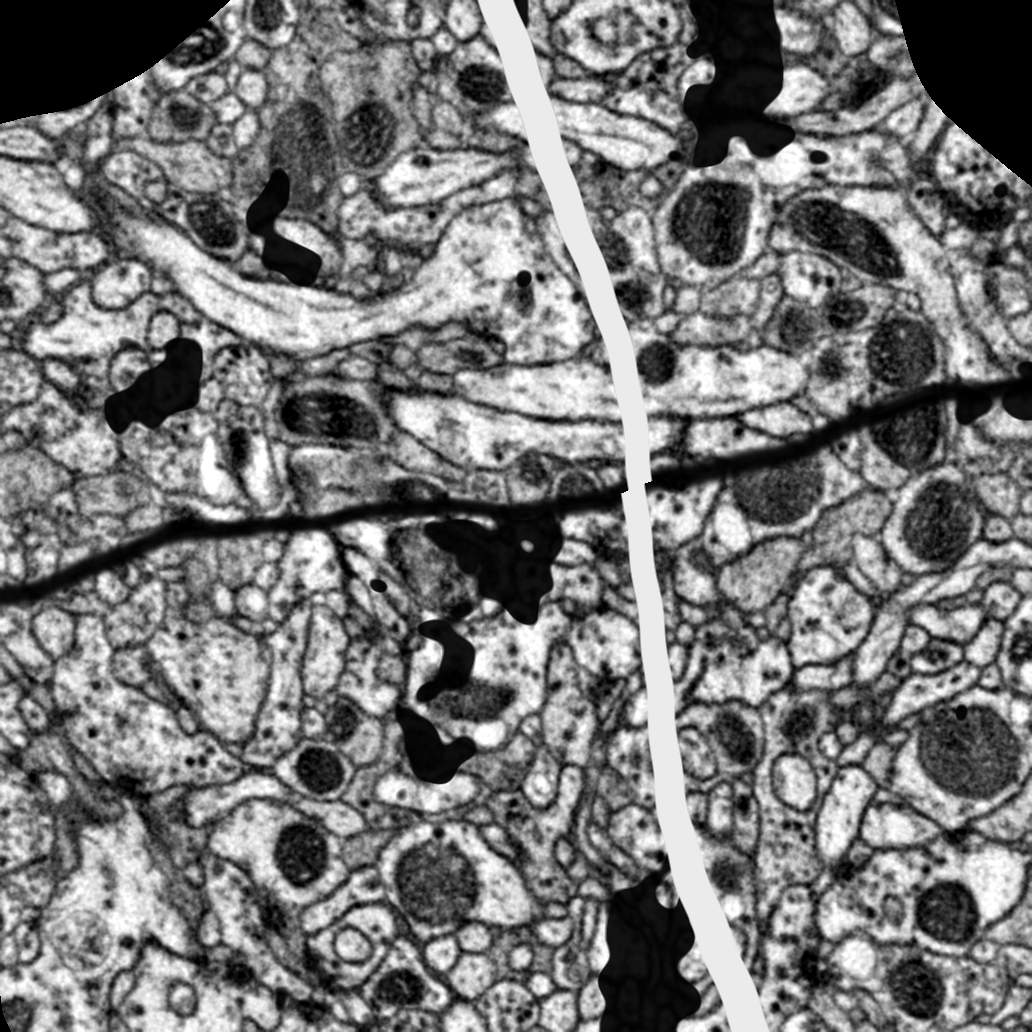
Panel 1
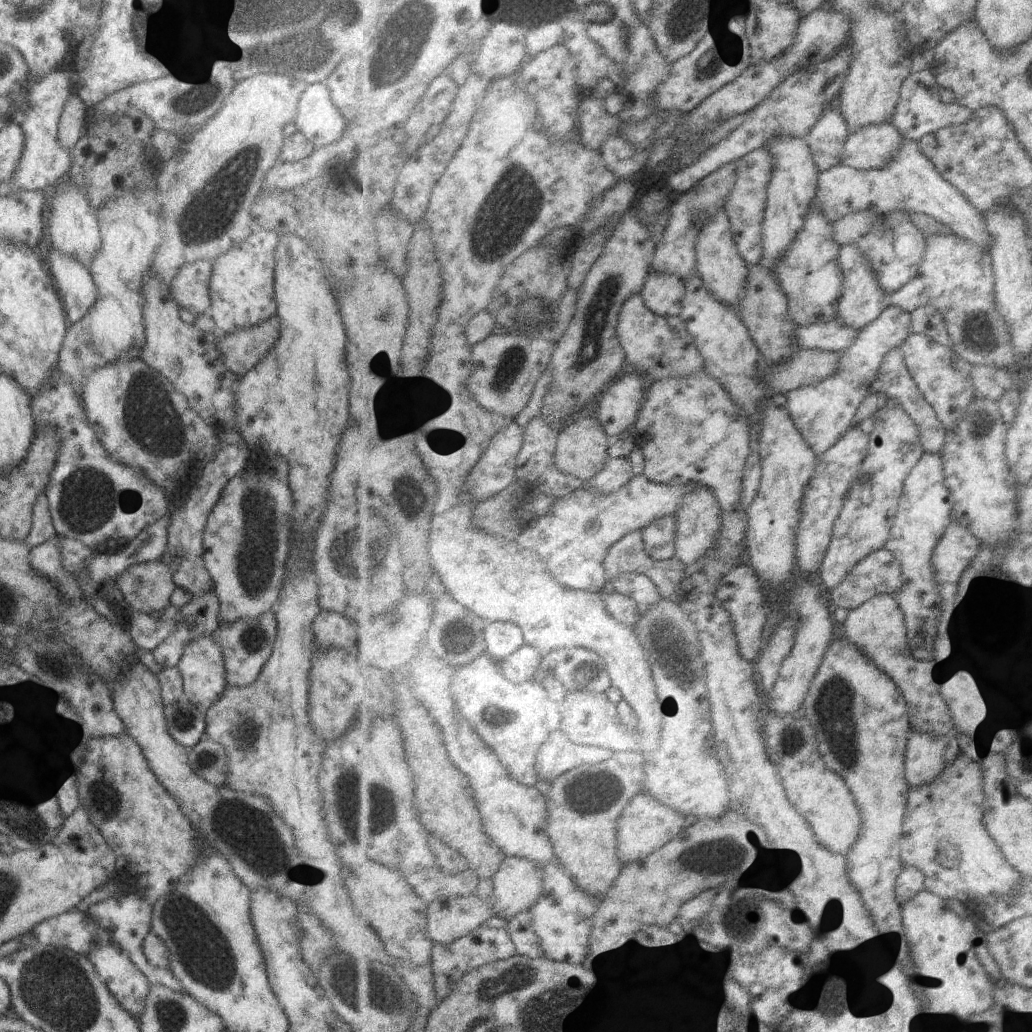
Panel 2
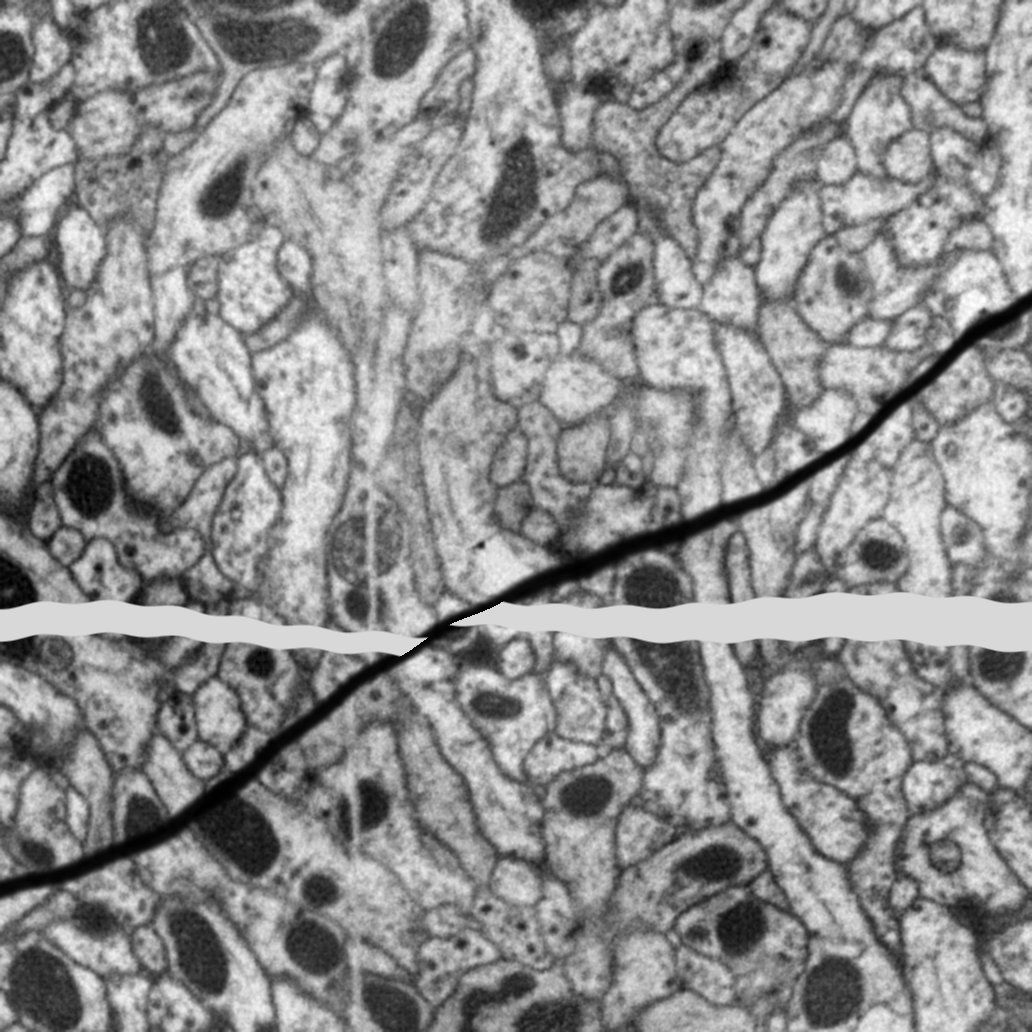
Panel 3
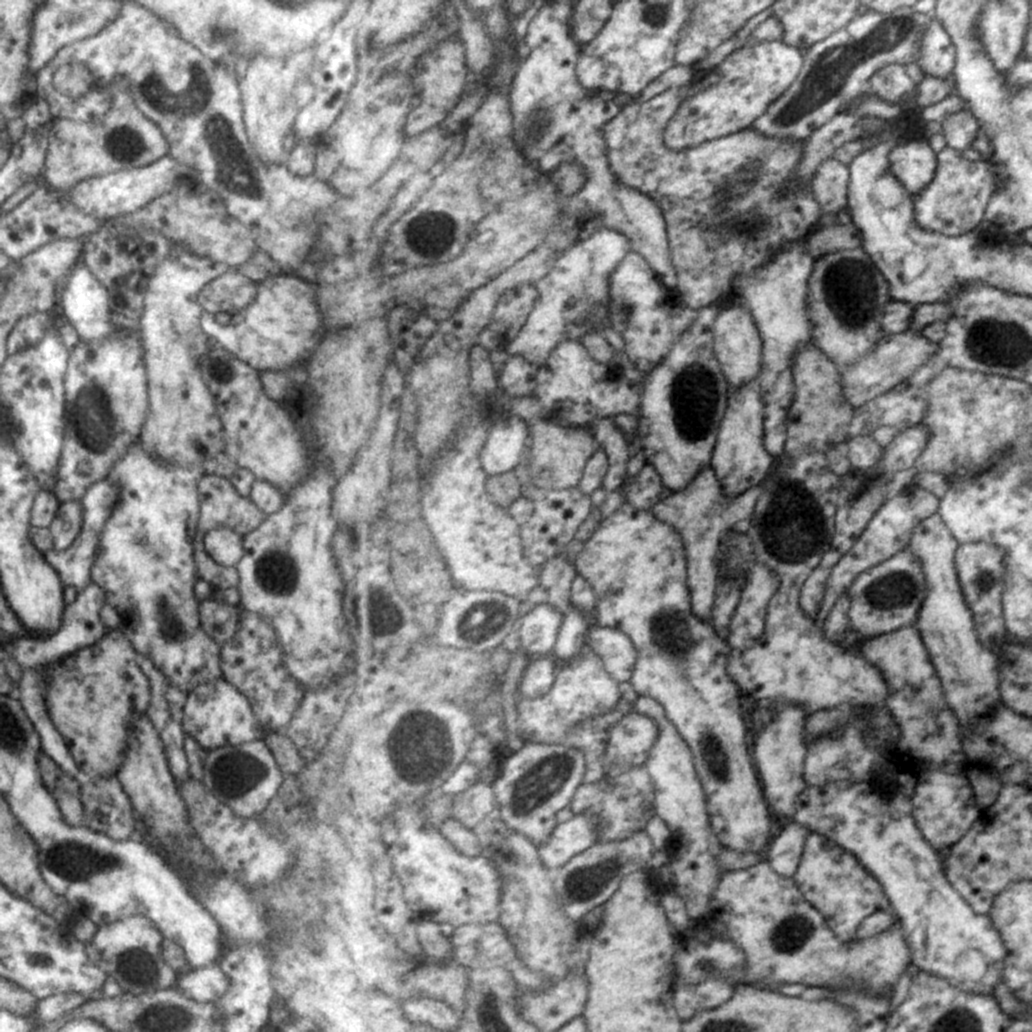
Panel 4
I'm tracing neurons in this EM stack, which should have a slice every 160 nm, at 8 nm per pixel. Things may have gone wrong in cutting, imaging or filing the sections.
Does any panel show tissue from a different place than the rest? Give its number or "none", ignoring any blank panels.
1

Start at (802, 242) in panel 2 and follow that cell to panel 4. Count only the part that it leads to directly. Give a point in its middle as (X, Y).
(851, 295)

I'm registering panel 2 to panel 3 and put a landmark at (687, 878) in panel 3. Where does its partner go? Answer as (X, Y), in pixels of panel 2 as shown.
(692, 870)

